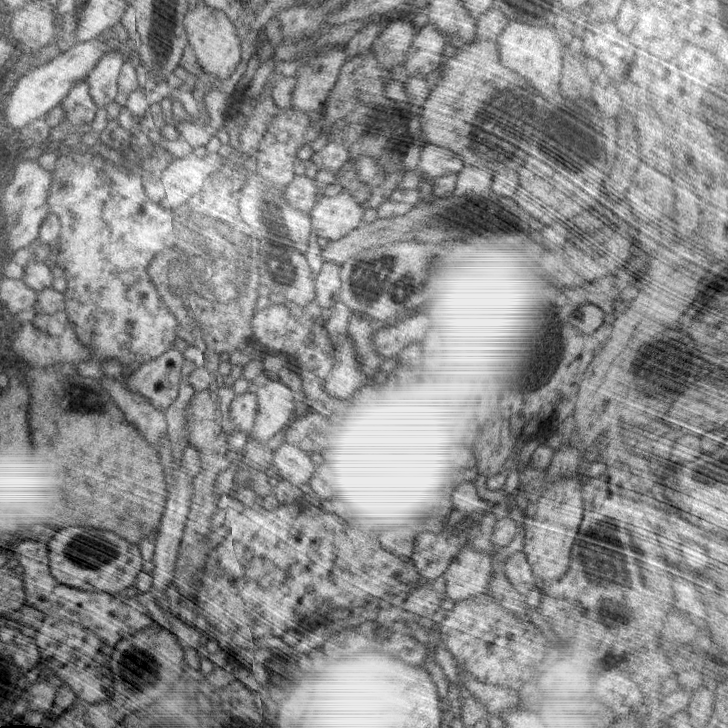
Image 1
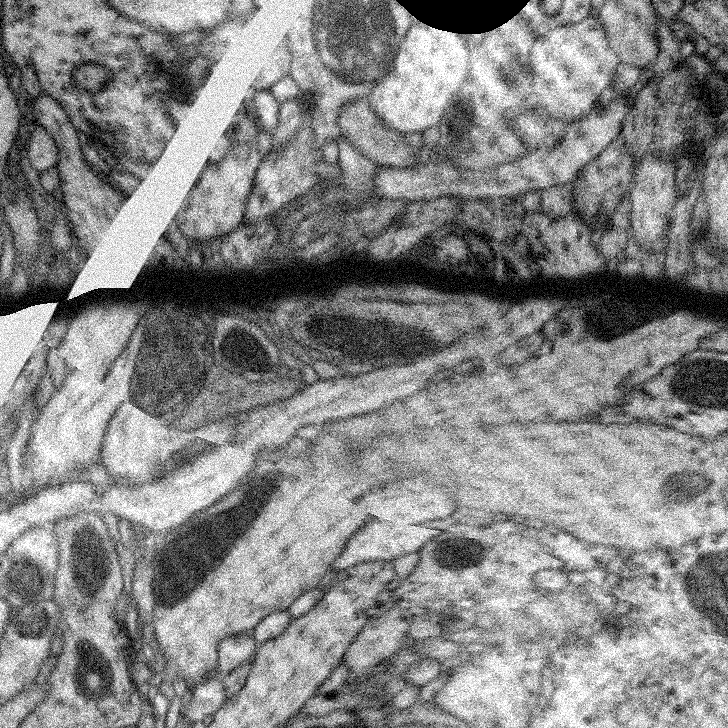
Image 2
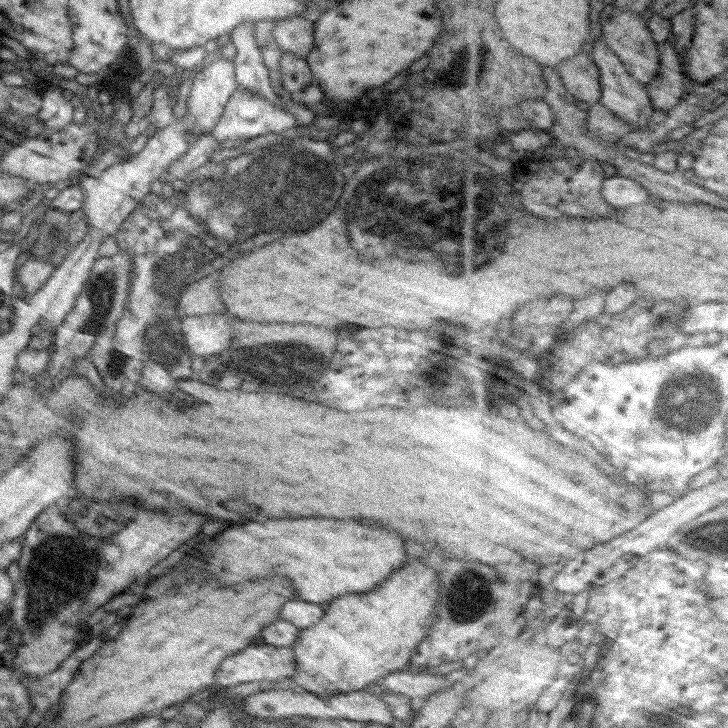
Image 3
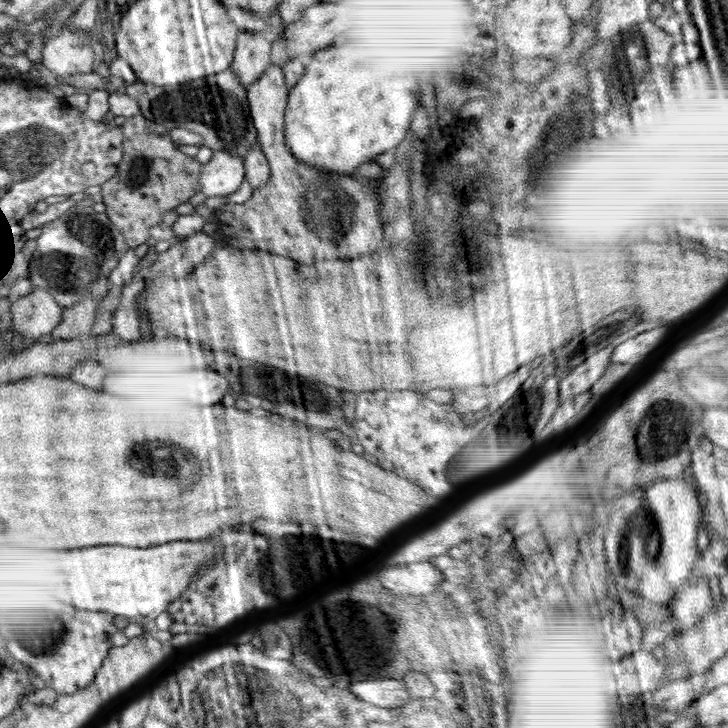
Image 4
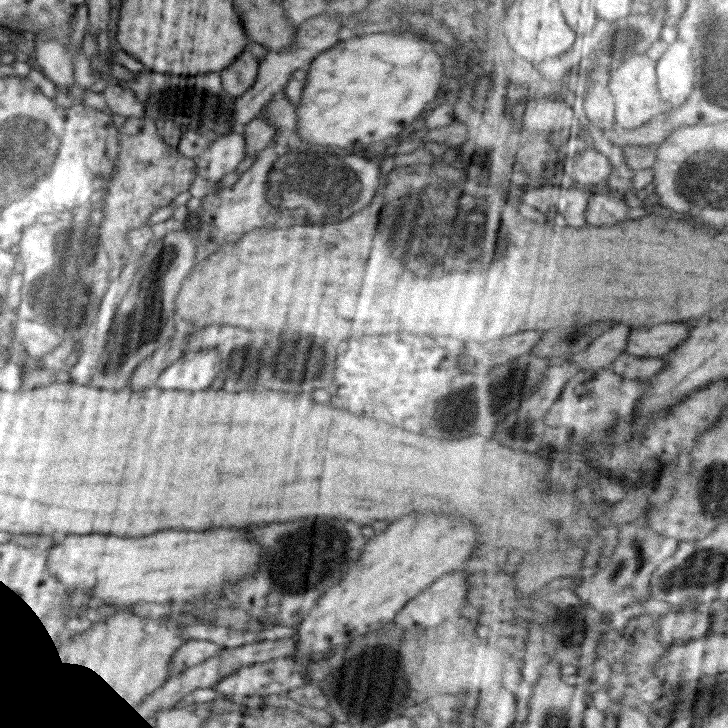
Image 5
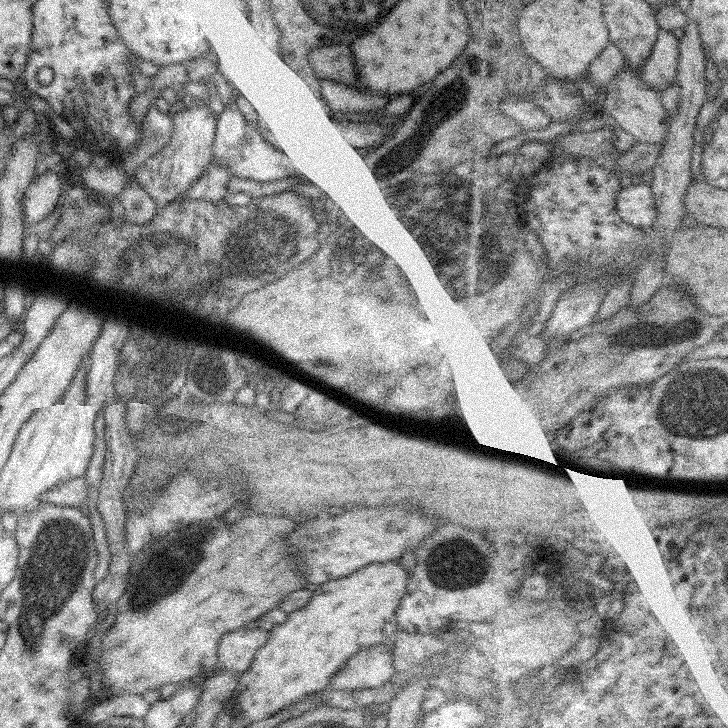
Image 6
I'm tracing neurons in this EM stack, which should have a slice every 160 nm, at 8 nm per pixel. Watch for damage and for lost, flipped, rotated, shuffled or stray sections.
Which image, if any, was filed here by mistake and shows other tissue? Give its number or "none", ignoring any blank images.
1

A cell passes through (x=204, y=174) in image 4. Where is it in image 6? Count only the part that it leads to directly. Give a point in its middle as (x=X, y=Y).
(x=240, y=151)

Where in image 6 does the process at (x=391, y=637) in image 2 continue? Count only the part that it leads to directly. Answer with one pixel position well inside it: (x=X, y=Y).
(x=371, y=668)

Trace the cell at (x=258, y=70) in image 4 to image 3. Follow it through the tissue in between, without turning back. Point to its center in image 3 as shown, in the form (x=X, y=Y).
(x=211, y=89)

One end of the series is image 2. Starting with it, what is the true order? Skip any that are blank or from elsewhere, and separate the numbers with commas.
2, 6, 3, 5, 4

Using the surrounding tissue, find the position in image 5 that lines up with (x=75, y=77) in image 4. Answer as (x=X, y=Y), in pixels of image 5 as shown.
(x=61, y=61)

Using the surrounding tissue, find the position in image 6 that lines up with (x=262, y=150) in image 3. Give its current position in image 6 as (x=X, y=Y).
(x=242, y=197)

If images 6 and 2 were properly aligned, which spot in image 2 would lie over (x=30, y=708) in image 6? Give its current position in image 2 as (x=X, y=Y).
(x=81, y=710)

